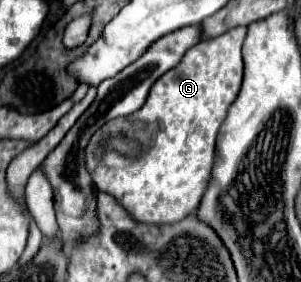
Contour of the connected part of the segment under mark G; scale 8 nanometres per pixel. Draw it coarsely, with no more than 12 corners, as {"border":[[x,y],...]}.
{"border":[[245,27],[203,39],[133,115],[157,139],[97,191],[133,219],[197,209],[241,89]]}

